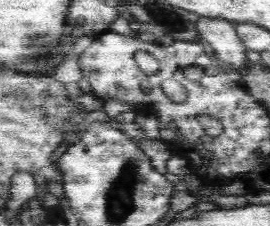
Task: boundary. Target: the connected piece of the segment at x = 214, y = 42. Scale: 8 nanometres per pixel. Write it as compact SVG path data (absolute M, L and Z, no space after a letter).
M200 16L196 26L204 40L210 42L216 58L228 68L240 70L246 58L245 44L236 31L236 22L224 18L208 18Z

